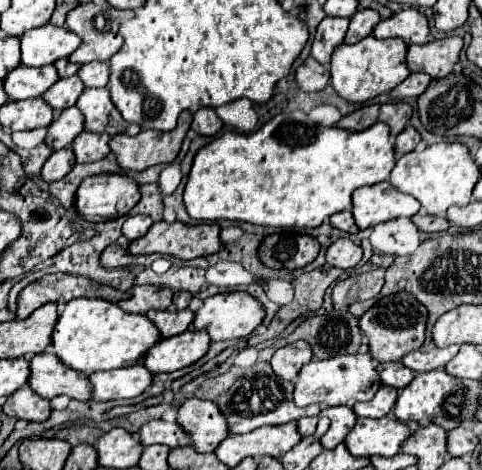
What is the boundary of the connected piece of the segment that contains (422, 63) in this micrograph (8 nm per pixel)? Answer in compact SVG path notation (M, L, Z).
M460 36L432 40L424 46L408 46L408 68L410 72L426 72L432 78L448 76L460 58L464 42Z

